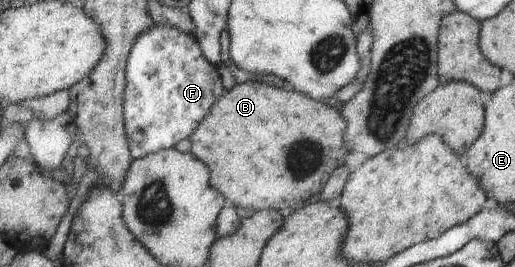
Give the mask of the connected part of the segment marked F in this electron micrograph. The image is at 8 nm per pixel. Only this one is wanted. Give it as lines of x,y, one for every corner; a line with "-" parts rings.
156,23
144,32
134,46
127,72
128,88
125,101
125,120
131,141
134,160
144,159
176,146
184,139
191,139
196,128
210,115
213,107
227,94
219,67
206,57
201,42
195,35
182,31
175,25

